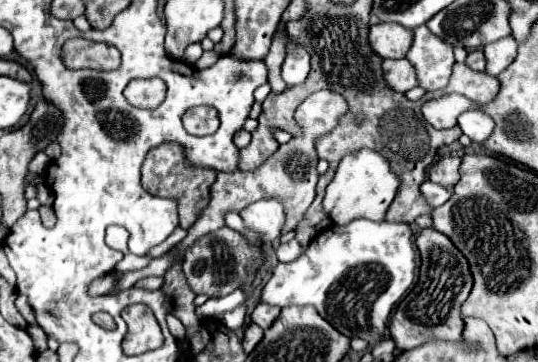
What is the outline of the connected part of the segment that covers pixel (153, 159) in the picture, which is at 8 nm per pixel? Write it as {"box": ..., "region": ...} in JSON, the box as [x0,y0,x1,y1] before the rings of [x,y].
{"box":[141,143,216,229],"region":[[[164,143],[156,149],[151,149],[146,155],[146,161],[141,168],[141,183],[148,193],[159,197],[170,197],[178,203],[178,215],[180,215],[180,227],[190,229],[202,209],[208,203],[210,185],[216,181],[214,169],[200,169],[194,165],[188,165],[184,157],[184,149],[176,143]]]}

